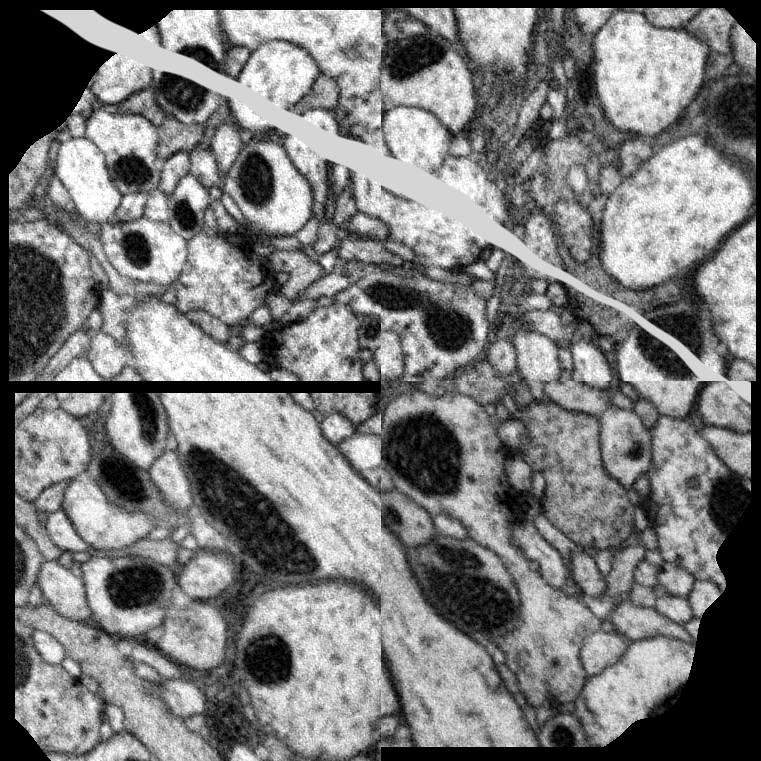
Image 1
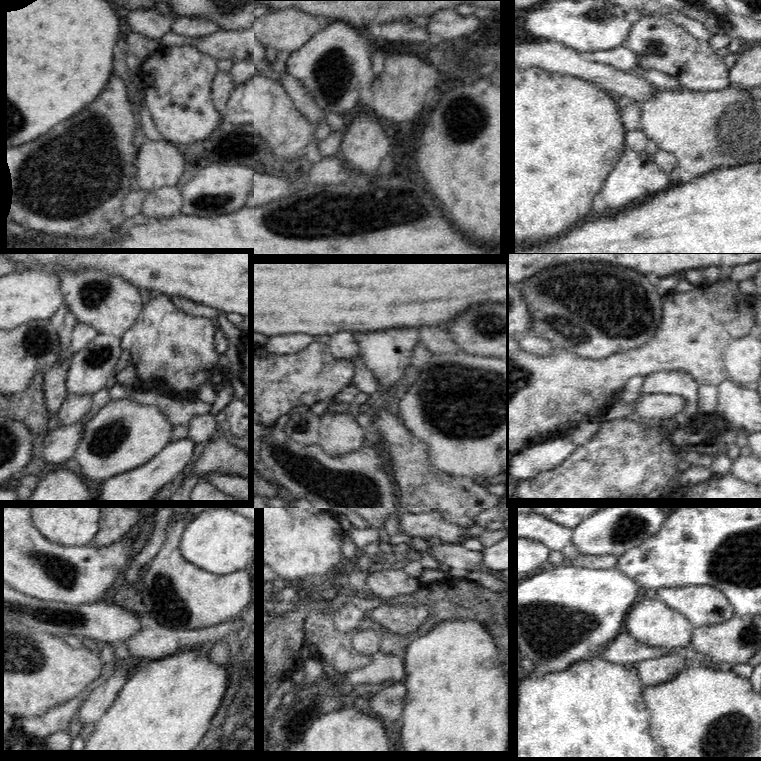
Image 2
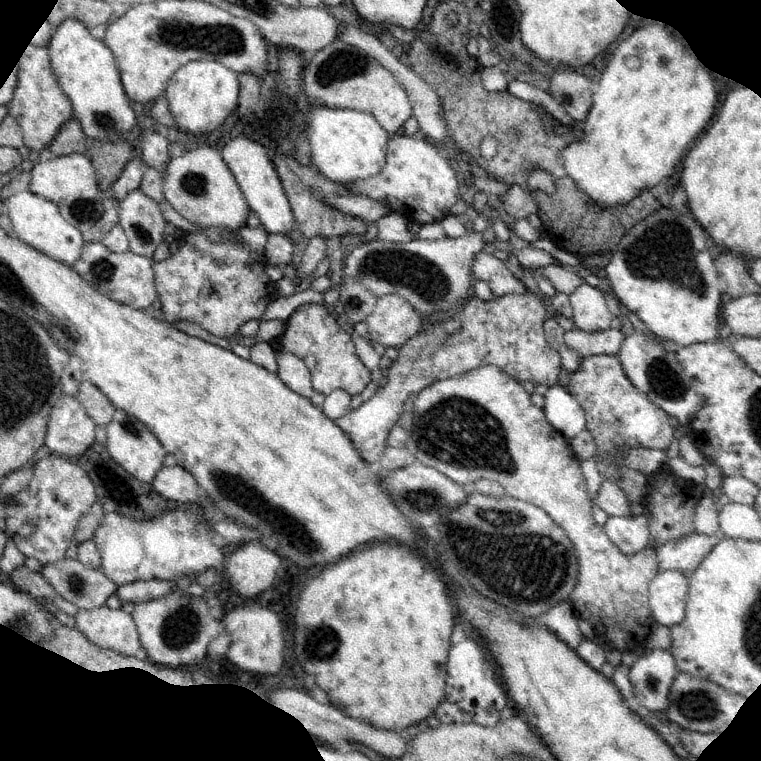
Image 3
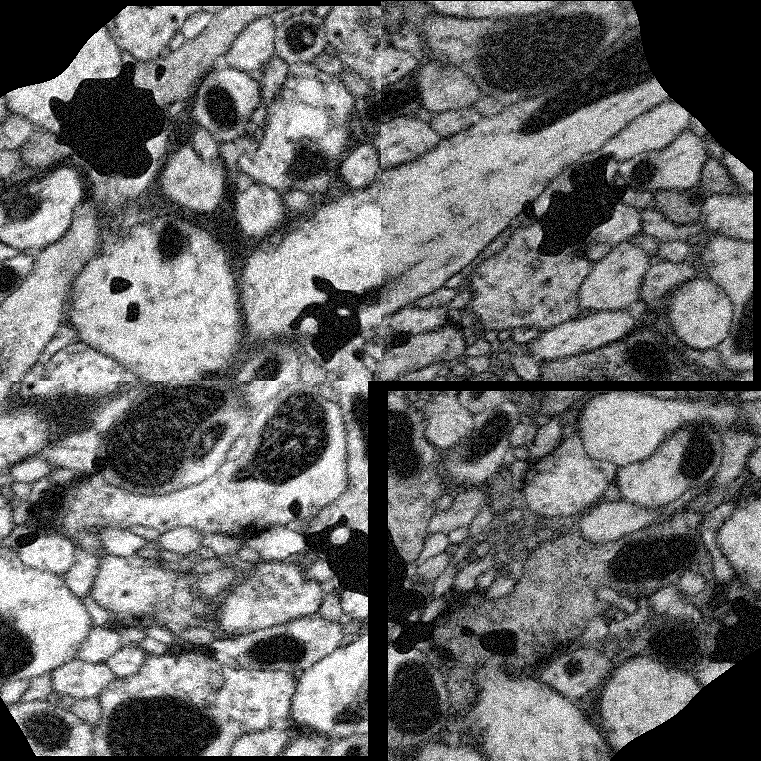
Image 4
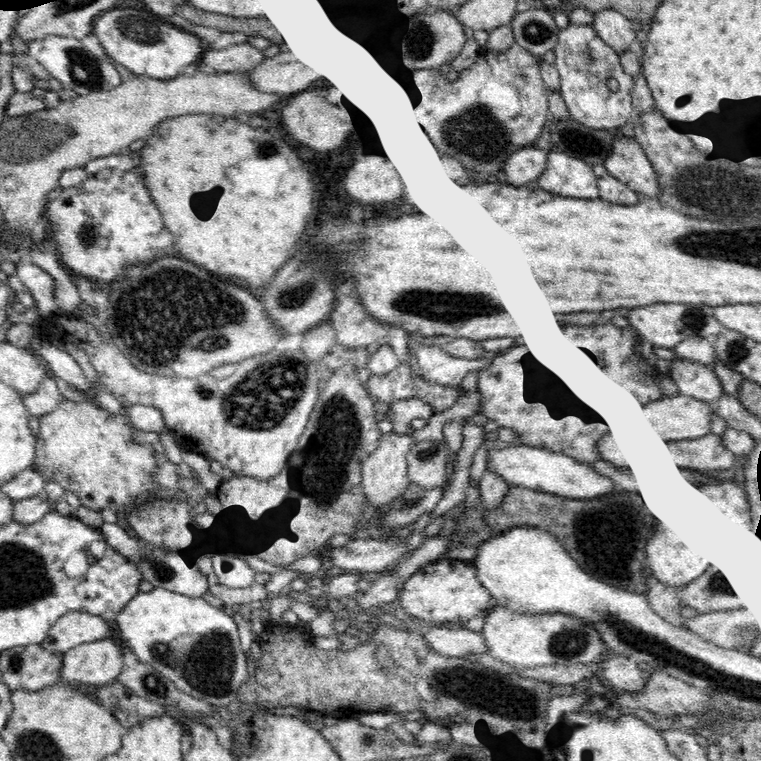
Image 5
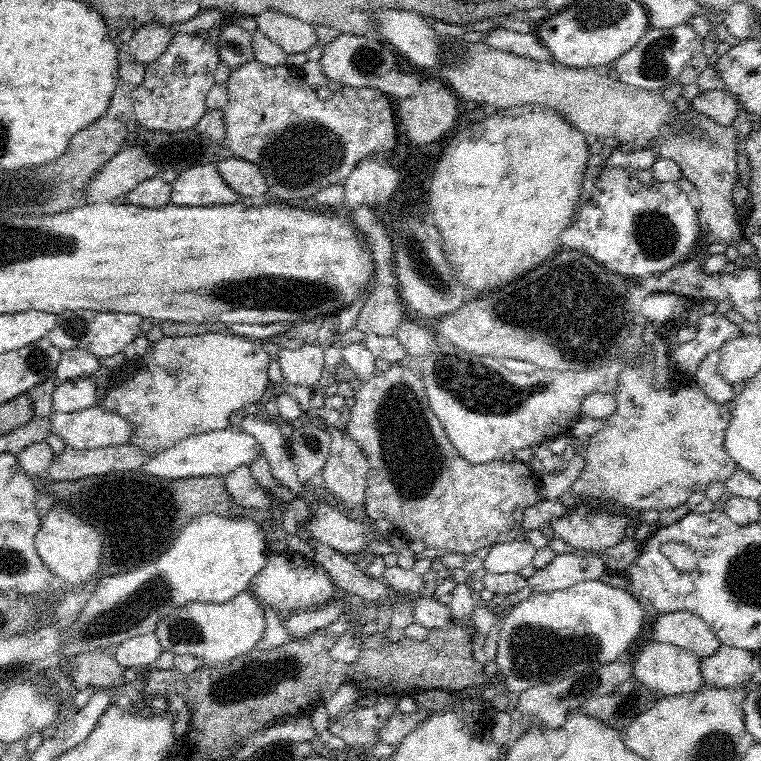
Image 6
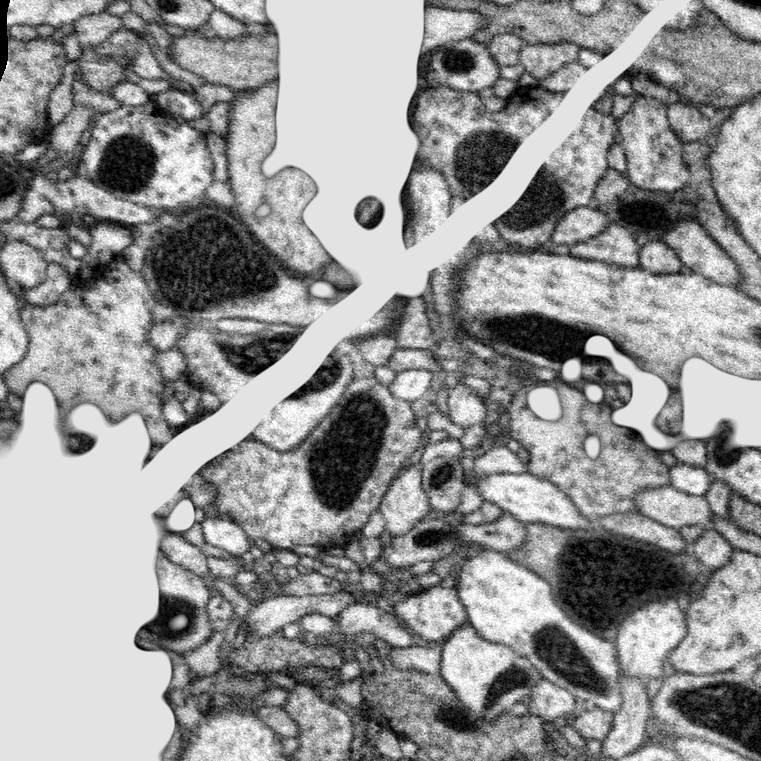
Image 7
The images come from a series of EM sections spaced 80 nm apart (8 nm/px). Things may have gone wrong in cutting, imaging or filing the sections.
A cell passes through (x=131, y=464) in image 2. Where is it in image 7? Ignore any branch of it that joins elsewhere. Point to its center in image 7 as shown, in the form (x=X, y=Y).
(x=675, y=510)

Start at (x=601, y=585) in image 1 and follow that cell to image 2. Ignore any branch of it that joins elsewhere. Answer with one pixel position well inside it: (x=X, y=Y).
(x=661, y=405)

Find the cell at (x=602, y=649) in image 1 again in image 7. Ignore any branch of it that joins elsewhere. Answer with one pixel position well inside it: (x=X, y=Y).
(x=23, y=264)

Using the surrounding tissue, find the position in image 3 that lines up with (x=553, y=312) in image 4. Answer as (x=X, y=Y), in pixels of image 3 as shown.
(x=247, y=237)

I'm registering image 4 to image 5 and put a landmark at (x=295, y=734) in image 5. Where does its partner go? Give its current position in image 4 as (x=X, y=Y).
(x=516, y=701)

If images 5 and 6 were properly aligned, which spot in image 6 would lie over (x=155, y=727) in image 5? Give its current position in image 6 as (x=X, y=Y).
(x=593, y=721)

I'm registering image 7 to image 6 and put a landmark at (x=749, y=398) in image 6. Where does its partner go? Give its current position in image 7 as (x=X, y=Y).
(x=6, y=301)

